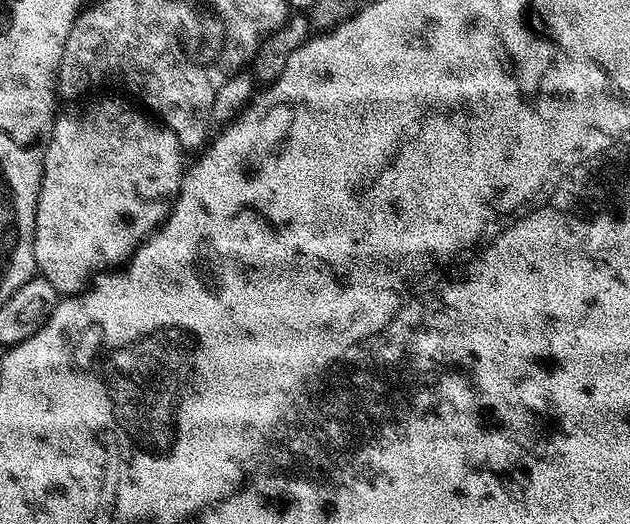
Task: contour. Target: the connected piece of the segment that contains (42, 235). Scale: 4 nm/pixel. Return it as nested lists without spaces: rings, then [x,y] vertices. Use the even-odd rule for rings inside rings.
[[[106,100],[103,104],[94,104],[91,108],[84,109],[79,116],[59,115],[54,121],[54,129],[46,147],[46,157],[42,167],[42,185],[38,195],[36,226],[34,227],[34,262],[37,271],[48,282],[52,282],[52,286],[60,294],[80,292],[87,281],[91,279],[92,271],[90,272],[90,268],[94,268],[93,270],[108,270],[113,266],[121,265],[130,253],[166,219],[166,215],[169,214],[172,207],[172,201],[178,195],[178,188],[182,185],[184,149],[180,146],[176,134],[172,134],[172,130],[168,130],[165,124],[151,118],[145,111],[139,110],[129,103],[126,104],[121,104],[118,100]]]

